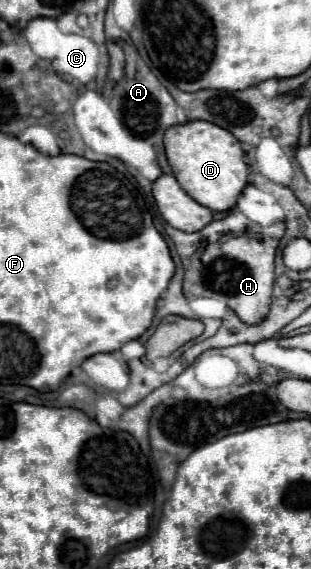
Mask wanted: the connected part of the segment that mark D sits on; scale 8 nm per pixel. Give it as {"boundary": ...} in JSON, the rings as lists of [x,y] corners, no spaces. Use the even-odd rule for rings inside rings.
{"boundary":[[[187,121],[165,131],[165,153],[181,187],[201,205],[211,211],[227,211],[235,205],[237,195],[247,185],[249,167],[243,161],[245,153],[235,135],[209,121]]]}

